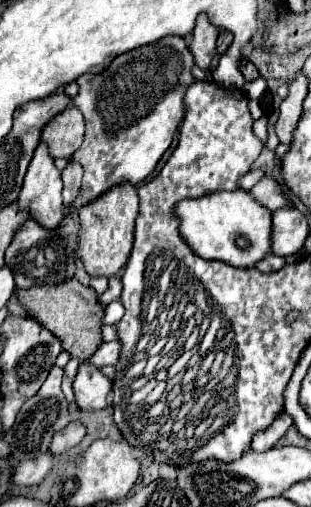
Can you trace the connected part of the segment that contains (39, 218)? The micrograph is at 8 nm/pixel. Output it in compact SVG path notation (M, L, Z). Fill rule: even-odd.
M40 142L34 152L18 196L18 206L46 230L54 230L64 218L62 178L48 154L46 142Z

